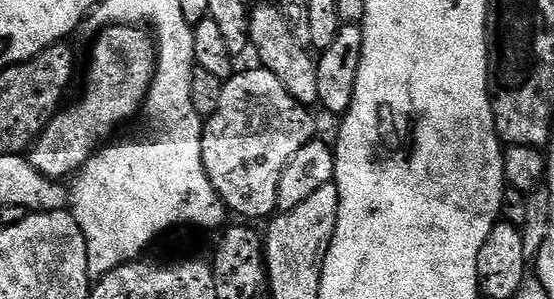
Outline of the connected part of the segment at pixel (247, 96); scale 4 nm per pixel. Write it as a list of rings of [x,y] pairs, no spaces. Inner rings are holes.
[[[256,69],[257,71],[241,71],[238,70],[230,79],[223,82],[223,97],[219,97],[219,109],[215,109],[213,115],[208,116],[203,123],[203,165],[207,169],[207,177],[211,181],[211,185],[215,189],[215,193],[219,193],[219,197],[224,201],[226,208],[230,212],[233,211],[237,215],[242,215],[242,220],[253,221],[249,219],[268,220],[270,216],[277,211],[277,198],[279,197],[279,181],[281,175],[287,169],[287,165],[291,161],[291,157],[295,157],[295,153],[299,153],[299,149],[303,149],[303,145],[307,145],[318,134],[317,123],[313,120],[313,111],[305,107],[297,101],[295,97],[283,89],[283,81],[279,81],[279,77],[275,77],[275,73],[264,69]]]

